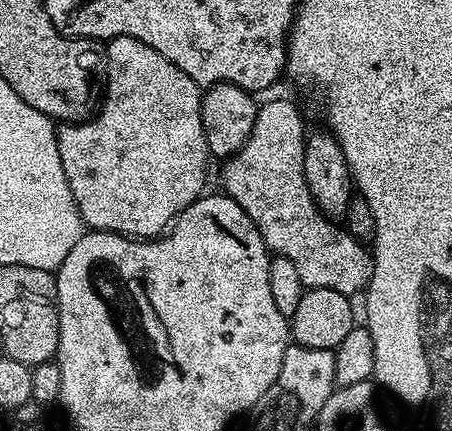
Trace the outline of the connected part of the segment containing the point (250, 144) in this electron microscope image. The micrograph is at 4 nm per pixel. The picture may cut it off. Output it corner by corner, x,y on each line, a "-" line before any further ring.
271,99
259,107
249,141
222,164
222,190
257,225
268,252
289,257
304,288
333,289
348,297
362,292
375,268
368,244
355,239
320,211
305,181
303,115
287,99

